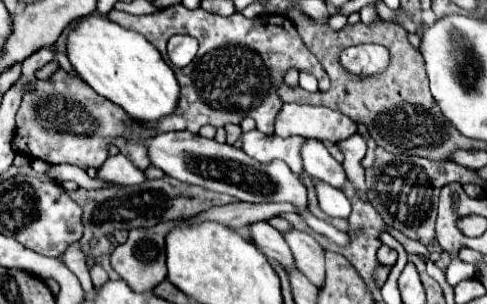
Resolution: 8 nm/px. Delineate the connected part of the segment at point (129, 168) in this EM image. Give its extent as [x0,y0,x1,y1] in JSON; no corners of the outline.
[98,154,148,184]

